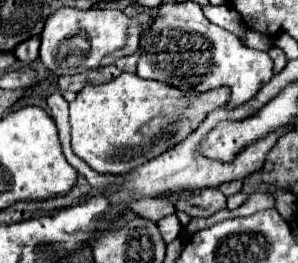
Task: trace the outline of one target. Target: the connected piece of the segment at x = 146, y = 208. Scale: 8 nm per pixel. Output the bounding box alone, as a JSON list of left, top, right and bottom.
[132,198,176,222]

